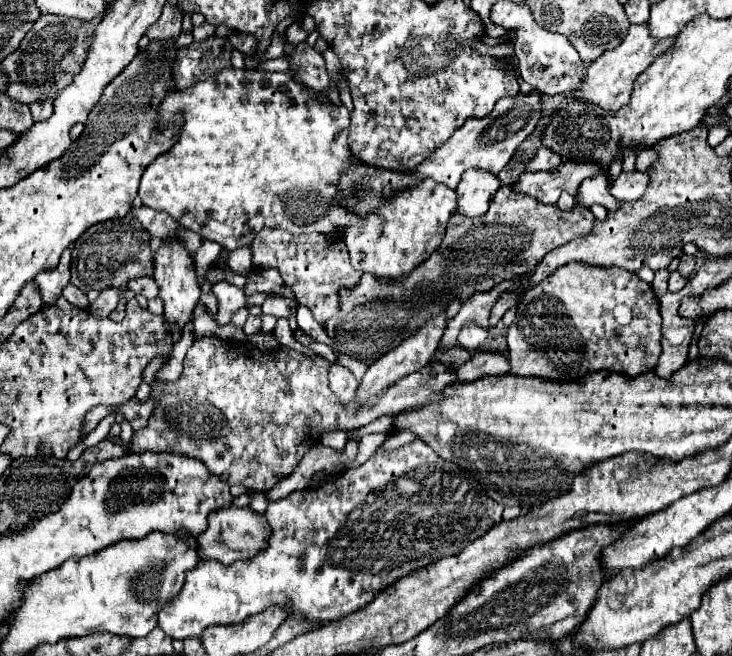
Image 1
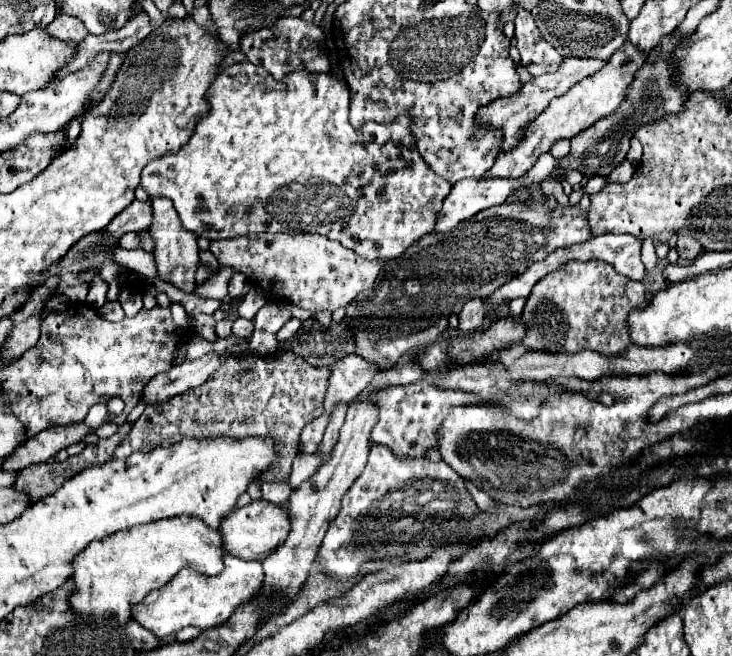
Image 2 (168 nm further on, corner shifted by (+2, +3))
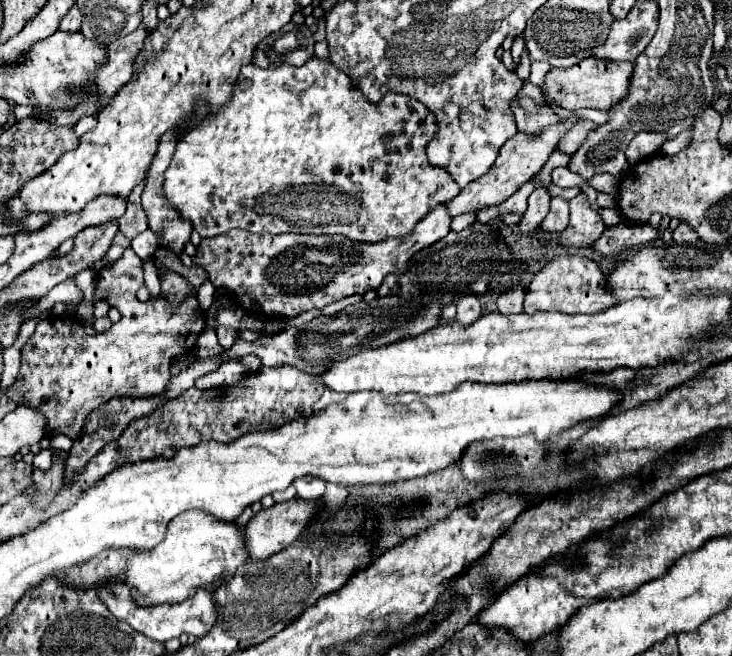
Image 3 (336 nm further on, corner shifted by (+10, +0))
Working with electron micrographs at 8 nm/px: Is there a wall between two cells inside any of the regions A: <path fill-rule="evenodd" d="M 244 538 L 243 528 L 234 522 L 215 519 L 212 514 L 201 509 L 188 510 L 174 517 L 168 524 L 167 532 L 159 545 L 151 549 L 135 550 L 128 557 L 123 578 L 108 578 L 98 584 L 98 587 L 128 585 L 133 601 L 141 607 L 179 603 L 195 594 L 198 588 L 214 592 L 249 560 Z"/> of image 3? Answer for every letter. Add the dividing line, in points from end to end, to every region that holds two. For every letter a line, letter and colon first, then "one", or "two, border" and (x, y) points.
A: one

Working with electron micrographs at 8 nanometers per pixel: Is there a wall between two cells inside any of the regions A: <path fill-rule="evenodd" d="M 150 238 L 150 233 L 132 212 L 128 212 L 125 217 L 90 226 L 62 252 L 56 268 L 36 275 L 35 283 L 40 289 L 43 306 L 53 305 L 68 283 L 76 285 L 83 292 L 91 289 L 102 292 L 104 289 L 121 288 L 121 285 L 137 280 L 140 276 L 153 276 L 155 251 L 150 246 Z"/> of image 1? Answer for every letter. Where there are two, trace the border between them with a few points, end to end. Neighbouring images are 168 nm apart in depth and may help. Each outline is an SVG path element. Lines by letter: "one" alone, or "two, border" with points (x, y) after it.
A: two, border (75, 243), (70, 253), (69, 271), (71, 282)

